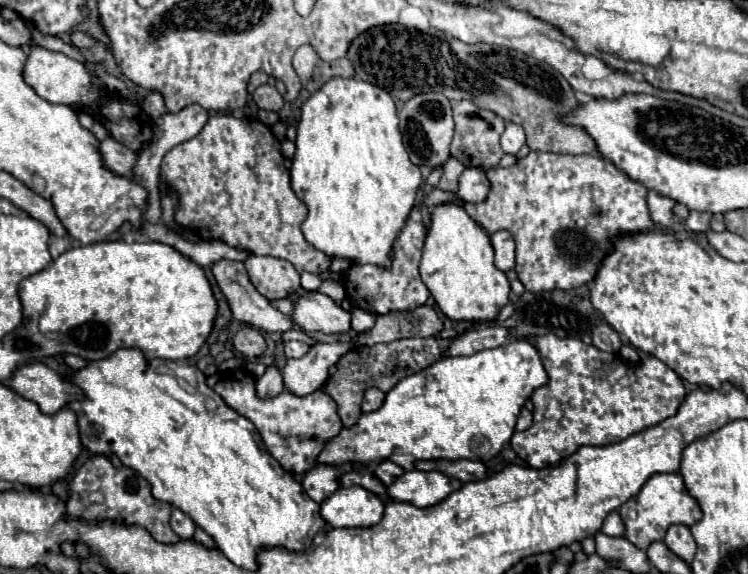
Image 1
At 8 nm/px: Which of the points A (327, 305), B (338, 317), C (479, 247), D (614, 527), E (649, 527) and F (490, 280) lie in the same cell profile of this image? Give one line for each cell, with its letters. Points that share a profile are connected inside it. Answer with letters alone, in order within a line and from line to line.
A B
C F
D
E

